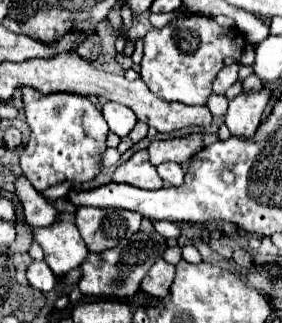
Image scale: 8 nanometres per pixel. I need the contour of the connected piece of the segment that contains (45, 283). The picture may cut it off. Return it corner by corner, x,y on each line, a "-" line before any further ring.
32,262
26,270
28,282
32,288
42,290
42,292
50,292
56,286
56,276
52,274
52,270
48,268
46,262

